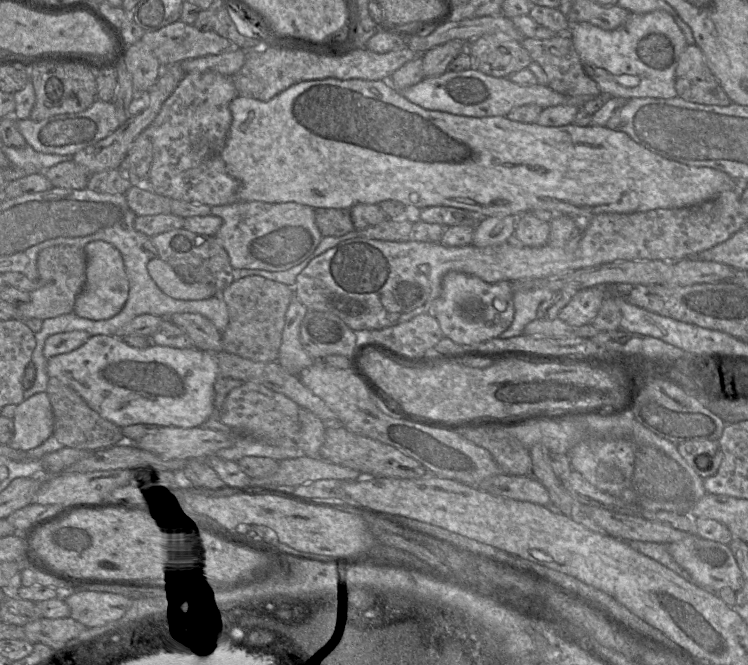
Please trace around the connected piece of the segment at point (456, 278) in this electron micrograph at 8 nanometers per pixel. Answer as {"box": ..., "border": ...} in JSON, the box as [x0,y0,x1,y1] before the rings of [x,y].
{"box":[429,272,513,345],"border":[[[448,272],[442,280],[441,294],[433,301],[429,313],[438,321],[443,335],[457,344],[470,345],[497,338],[513,321],[512,283],[487,283],[469,274]]]}

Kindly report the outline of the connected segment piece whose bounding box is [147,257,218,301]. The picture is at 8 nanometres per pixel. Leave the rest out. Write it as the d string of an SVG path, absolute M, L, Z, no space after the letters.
M159 257L148 262L147 270L159 289L175 299L202 300L218 294L211 285L183 281L173 268Z

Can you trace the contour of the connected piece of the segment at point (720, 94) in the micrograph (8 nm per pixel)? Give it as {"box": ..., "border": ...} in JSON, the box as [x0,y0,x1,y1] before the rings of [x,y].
{"box":[675,44,732,107],"border":[[[696,44],[687,45],[679,57],[675,89],[677,95],[688,102],[722,107],[732,103],[709,70],[703,52]]]}

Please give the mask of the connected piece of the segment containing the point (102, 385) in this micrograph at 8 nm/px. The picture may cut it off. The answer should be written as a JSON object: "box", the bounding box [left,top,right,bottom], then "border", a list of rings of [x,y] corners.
{"box":[47,335,217,428],"border":[[[92,335],[79,348],[49,358],[47,374],[75,390],[91,409],[121,428],[134,424],[194,428],[204,426],[216,414],[217,353],[155,344],[135,348],[118,337]]]}

